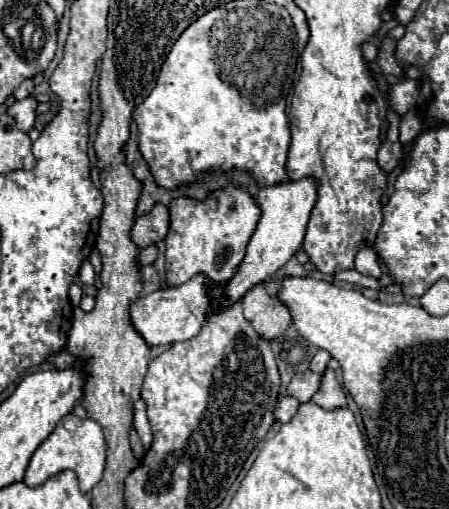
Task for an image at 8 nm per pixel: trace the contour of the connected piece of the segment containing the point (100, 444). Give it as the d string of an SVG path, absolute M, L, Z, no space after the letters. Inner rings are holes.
M70 413L58 423L58 427L50 433L50 437L46 441L42 441L42 445L34 451L30 465L26 469L26 475L24 475L24 483L28 487L38 487L48 477L60 473L64 469L70 469L78 475L80 491L88 493L102 479L104 463L106 463L106 443L104 443L102 427L90 417L80 419L74 413Z

